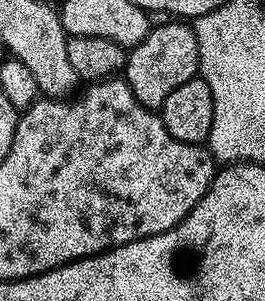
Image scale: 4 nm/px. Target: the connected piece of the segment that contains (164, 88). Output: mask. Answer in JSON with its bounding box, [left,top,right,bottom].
[122,18,200,110]

